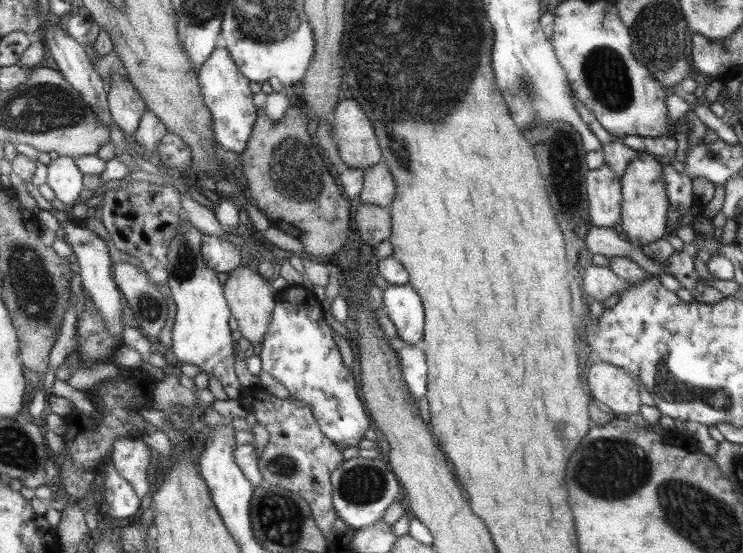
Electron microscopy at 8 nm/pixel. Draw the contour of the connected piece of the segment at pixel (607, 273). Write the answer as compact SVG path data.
M588 266L584 273L582 292L586 300L592 302L594 300L608 299L610 295L630 288L630 283L625 279L619 278L612 269L604 266Z

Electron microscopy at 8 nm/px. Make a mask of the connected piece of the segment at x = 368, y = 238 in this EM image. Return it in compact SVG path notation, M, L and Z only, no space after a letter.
M361 202L356 212L356 230L360 232L360 240L370 246L378 246L391 236L391 214L387 207Z

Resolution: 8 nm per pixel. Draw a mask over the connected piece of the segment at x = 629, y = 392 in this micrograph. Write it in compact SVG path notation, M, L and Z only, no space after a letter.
M608 362L590 363L586 378L596 403L606 404L616 415L641 411L638 384L630 372Z

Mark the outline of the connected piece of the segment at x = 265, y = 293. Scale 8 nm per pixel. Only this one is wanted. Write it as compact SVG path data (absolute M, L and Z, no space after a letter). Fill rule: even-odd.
M246 264L230 271L225 284L226 299L229 300L230 309L238 322L242 338L247 339L253 346L258 345L263 342L262 336L273 319L274 302L276 302L274 290L270 288L270 284L266 286L266 280L260 274L256 274L254 270L250 270L250 266Z

